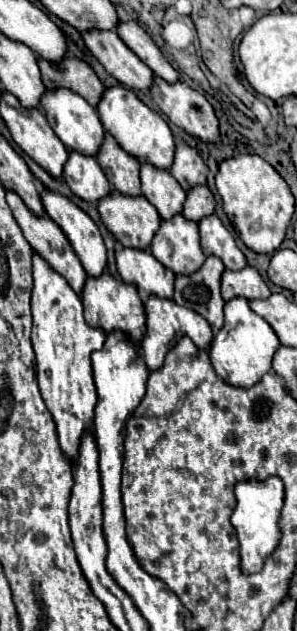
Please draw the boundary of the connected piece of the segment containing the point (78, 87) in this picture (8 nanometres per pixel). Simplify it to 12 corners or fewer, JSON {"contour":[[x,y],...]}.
{"contour":[[40,62],[50,90],[68,88],[92,108],[104,86],[86,62]]}

